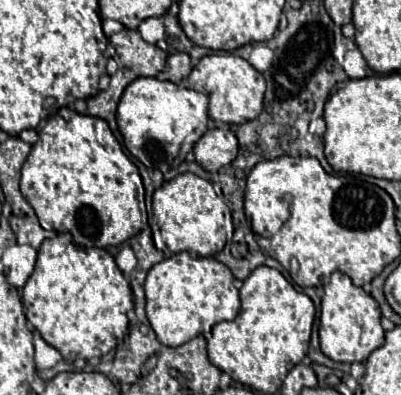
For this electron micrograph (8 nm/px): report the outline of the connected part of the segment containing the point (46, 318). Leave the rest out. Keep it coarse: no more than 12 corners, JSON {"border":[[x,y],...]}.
{"border":[[57,234],[23,308],[65,360],[123,342],[133,292],[107,250]]}

